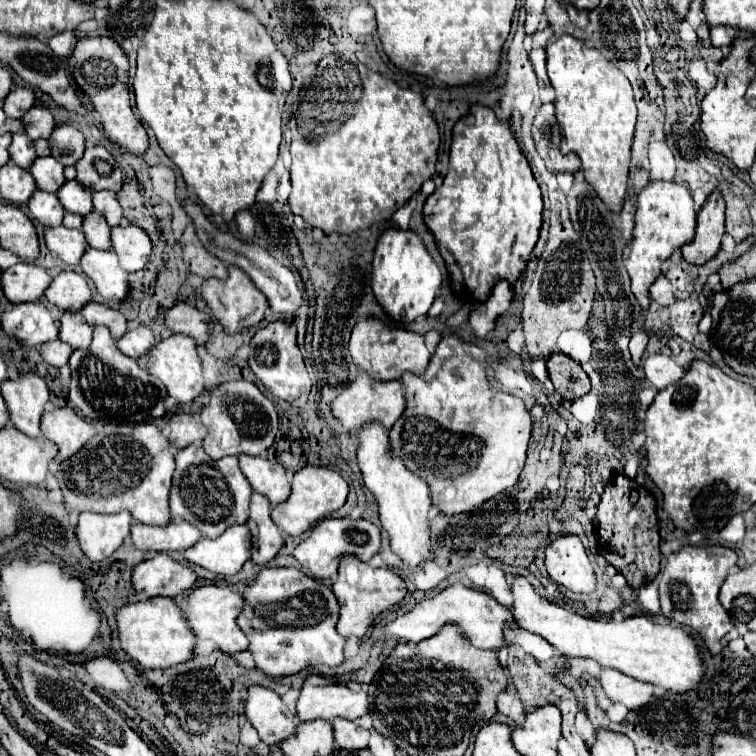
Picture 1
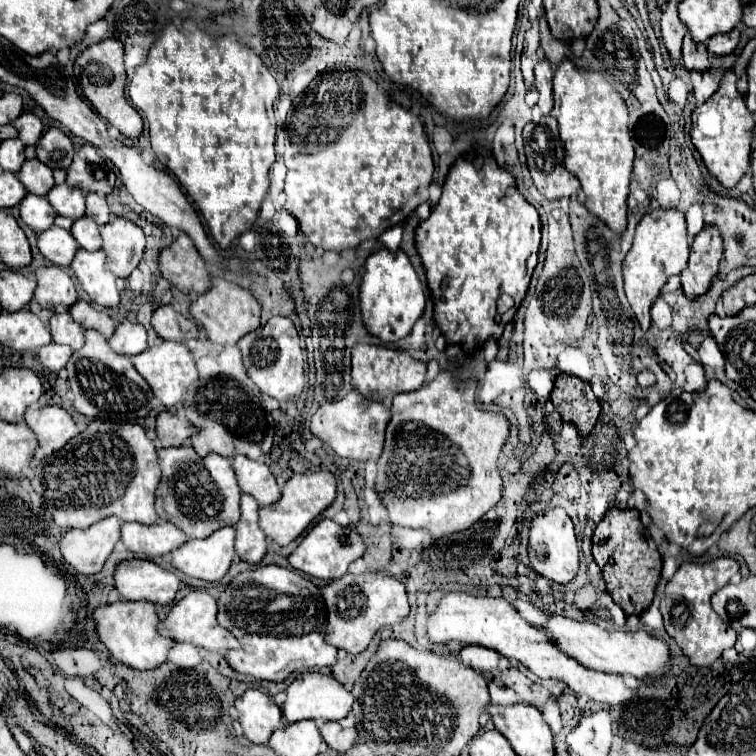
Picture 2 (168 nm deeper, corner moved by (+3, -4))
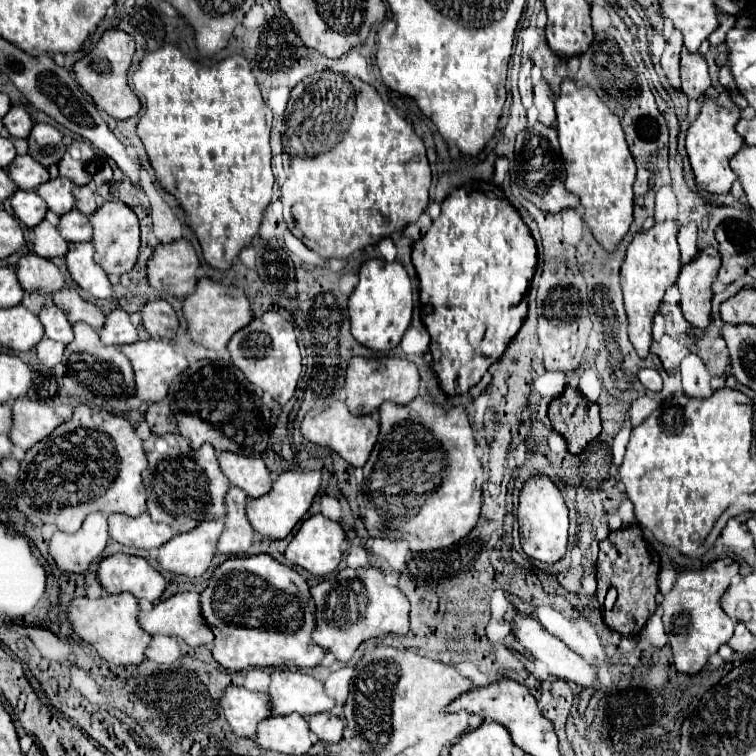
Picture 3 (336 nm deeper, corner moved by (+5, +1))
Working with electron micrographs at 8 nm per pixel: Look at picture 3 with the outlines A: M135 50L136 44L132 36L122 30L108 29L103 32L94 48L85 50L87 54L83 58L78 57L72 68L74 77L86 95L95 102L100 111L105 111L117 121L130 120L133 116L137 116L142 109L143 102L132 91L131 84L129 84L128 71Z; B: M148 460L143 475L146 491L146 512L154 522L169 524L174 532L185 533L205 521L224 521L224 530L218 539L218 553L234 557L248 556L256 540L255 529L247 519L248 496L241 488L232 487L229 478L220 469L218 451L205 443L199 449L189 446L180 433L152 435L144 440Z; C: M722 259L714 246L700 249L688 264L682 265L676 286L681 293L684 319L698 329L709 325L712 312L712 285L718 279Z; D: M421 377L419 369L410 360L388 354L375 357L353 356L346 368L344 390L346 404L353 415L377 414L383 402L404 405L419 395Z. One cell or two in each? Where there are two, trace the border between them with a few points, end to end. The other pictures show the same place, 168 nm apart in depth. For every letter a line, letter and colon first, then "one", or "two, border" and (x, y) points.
A: one
B: two, border (232, 488), (224, 496), (224, 520)
C: one
D: one

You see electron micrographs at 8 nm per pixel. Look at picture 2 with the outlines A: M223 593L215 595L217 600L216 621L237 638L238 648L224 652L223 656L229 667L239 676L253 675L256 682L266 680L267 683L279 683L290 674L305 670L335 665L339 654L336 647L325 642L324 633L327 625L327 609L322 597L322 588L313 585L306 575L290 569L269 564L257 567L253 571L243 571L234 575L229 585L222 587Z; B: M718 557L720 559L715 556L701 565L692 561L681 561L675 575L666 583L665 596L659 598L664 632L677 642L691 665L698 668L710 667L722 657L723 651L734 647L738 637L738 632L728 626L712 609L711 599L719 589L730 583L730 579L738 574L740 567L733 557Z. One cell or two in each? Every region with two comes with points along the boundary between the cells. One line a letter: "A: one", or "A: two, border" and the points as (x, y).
A: one
B: one

